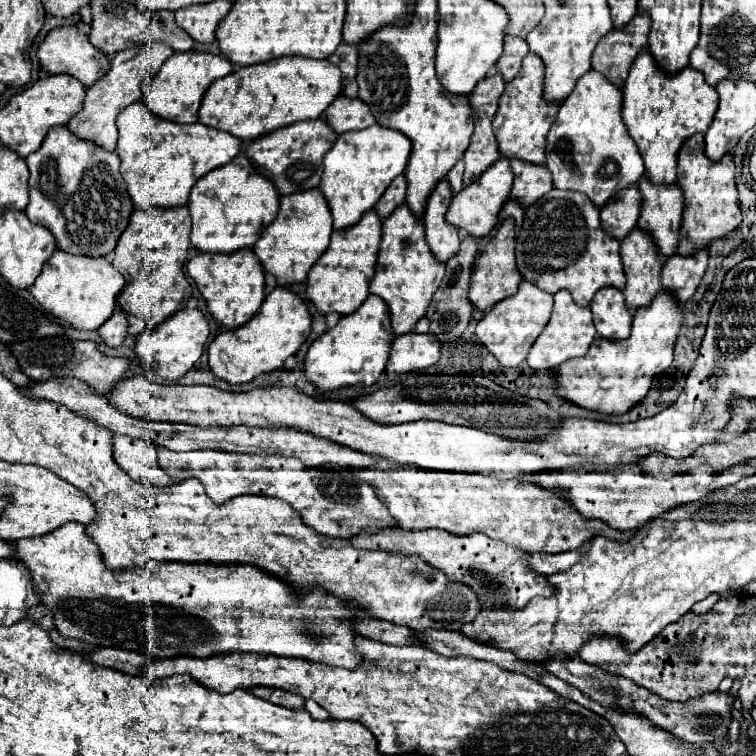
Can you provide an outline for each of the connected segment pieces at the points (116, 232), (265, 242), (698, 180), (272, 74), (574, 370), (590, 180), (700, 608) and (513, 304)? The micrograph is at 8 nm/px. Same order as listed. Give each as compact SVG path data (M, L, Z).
M56 126L26 162L30 168L30 202L24 210L26 216L34 224L46 226L64 252L108 256L116 248L134 210L126 182L118 172L118 154L74 136L66 126Z
M310 188L306 192L296 192L280 198L280 210L272 224L268 224L254 244L254 252L262 262L264 270L278 278L280 286L304 282L312 264L322 256L322 252L330 244L332 220L330 208L326 208L326 200L322 200L322 192L318 188Z
M704 134L690 136L678 152L678 184L684 190L684 214L680 228L678 254L688 256L708 246L712 240L726 238L742 222L738 190L734 184L734 160L722 156L718 162L704 156Z
M282 56L266 64L236 68L232 74L214 80L200 106L200 122L224 130L240 140L256 140L266 132L290 126L300 120L316 120L342 92L342 72L328 60Z
M658 292L650 306L634 312L632 336L626 340L596 338L586 356L566 360L558 368L558 394L578 406L604 414L622 414L638 404L652 386L656 374L670 368L674 344L684 322L682 304L670 300L670 292Z
M598 70L586 72L578 82L572 94L560 106L558 118L548 132L546 144L546 166L554 176L554 188L560 190L576 190L584 192L596 206L604 206L616 192L622 188L636 184L644 172L642 156L630 134L626 132L626 124L622 120L622 90L602 76Z
M711 594L710 598L706 598L706 600L702 600L702 602L698 602L698 604L694 604L694 608L692 608L692 612L694 614L698 614L698 616L702 616L702 614L706 614L712 606L714 606L714 602L720 599L719 594Z
M522 280L514 296L500 300L482 316L482 320L476 326L476 336L498 358L502 366L516 368L526 360L534 340L540 336L540 332L548 324L550 312L552 312L552 294L542 292L540 288L534 288L534 284Z

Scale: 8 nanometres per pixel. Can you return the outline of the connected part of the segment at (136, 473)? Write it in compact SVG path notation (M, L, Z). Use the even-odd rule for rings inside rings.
M114 436L114 460L134 480L148 478L148 442L130 440L130 436ZM118 456L118 460L116 460Z

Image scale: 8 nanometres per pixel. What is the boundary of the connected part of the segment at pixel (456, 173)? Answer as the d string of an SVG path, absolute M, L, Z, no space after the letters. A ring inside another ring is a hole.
M458 160L458 164L448 172L448 182L450 182L454 192L458 192L462 188L462 172L464 172L464 162L462 160Z

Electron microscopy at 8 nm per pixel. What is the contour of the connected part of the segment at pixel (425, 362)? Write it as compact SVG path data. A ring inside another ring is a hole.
M408 332L394 338L386 370L398 374L416 372L434 366L438 358L440 358L440 342L434 334Z

